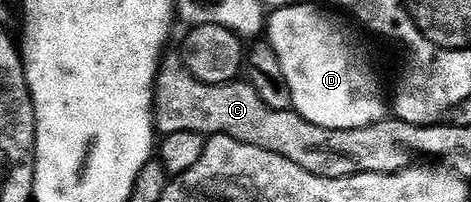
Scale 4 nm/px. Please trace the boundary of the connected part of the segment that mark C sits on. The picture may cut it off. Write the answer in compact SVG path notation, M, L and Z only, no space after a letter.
M176 52L167 53L159 65L154 88L154 123L155 129L164 136L176 132L194 132L203 136L224 135L236 138L246 145L260 146L261 149L280 154L281 157L296 162L308 171L312 164L342 164L342 160L350 160L350 144L346 144L346 140L354 136L354 130L338 130L338 136L342 136L342 140L338 140L338 144L326 144L326 140L334 140L334 130L331 128L316 126L293 109L272 110L271 107L264 105L249 81L235 80L220 85L204 83L190 73L181 55Z

